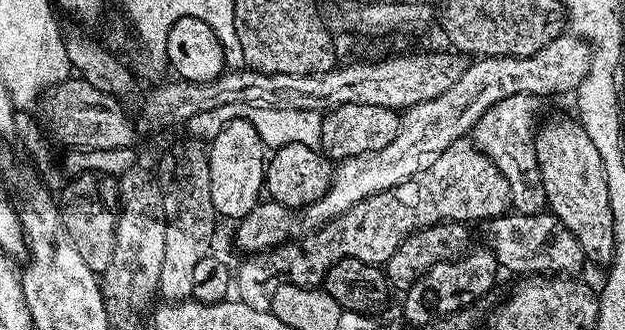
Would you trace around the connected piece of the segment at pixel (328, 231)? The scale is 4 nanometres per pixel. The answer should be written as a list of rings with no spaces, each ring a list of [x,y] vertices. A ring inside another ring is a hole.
[[[465,138],[451,144],[442,158],[422,170],[422,174],[414,174],[414,178],[358,202],[329,224],[315,229],[301,248],[295,242],[288,242],[263,254],[249,255],[248,261],[238,268],[238,296],[246,306],[266,312],[272,307],[278,286],[308,286],[323,281],[328,267],[342,258],[358,258],[384,266],[403,240],[416,231],[444,221],[488,222],[511,208],[510,182],[506,182],[502,170],[498,170],[483,150]]]

